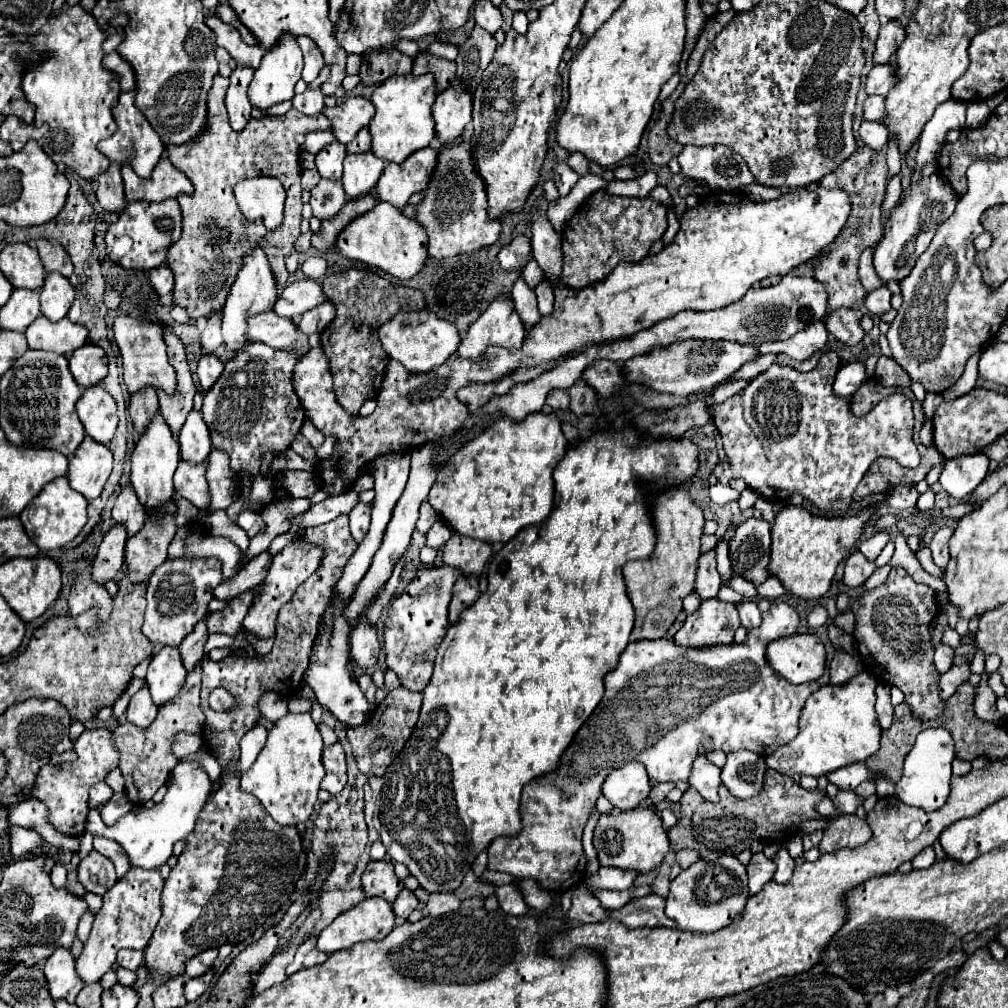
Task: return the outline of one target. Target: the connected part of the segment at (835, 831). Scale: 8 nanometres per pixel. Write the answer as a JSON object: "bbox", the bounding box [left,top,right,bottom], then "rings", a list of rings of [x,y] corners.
{"bbox":[819,814,871,852],"rings":[[[841,814],[827,824],[819,850],[833,852],[843,846],[857,848],[865,844],[869,838],[871,838],[871,828],[867,826],[865,820],[861,820],[855,814]]]}

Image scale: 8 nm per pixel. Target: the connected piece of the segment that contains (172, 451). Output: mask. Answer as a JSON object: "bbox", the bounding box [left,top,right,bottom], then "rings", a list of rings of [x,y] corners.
{"bbox":[131,412,181,512],"rings":[[[157,412],[153,416],[153,420],[147,424],[141,438],[135,442],[135,448],[131,454],[131,484],[133,484],[139,500],[147,506],[147,512],[153,510],[155,506],[167,502],[175,494],[173,474],[175,474],[179,460],[181,460],[179,442],[173,436],[171,428],[167,426],[163,414]]]}

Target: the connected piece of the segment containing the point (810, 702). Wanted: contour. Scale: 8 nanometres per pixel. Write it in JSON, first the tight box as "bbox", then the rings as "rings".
{"bbox":[767,672,881,778],"rings":[[[867,672],[857,674],[841,686],[821,686],[807,698],[801,710],[797,738],[767,756],[767,766],[783,774],[807,774],[817,778],[853,762],[867,760],[879,748],[881,738],[881,726],[875,712],[875,688],[877,680]]]}

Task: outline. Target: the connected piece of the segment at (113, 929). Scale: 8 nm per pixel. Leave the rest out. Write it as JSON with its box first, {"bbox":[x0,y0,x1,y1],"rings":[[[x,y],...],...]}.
{"bbox":[77,866,163,984],"rings":[[[131,866],[129,872],[121,880],[117,880],[111,890],[103,894],[103,908],[95,914],[93,930],[85,942],[81,956],[77,958],[77,972],[85,980],[85,984],[101,980],[101,976],[111,970],[115,954],[121,948],[147,948],[161,916],[161,890],[163,878],[157,868],[145,870],[139,866]]]}

